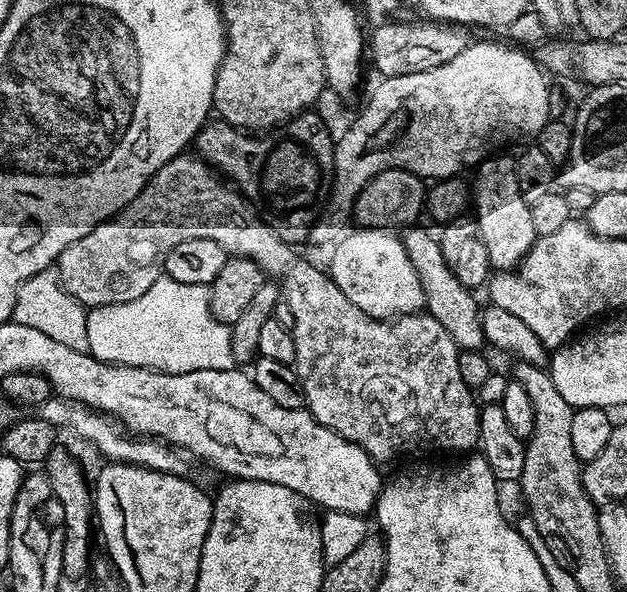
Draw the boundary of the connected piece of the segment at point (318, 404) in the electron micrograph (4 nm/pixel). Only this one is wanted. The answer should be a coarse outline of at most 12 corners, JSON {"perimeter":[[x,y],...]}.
{"perimeter":[[194,153],[57,259],[86,308],[185,240],[281,280],[305,409],[374,463],[480,445],[459,346],[361,312]]}

